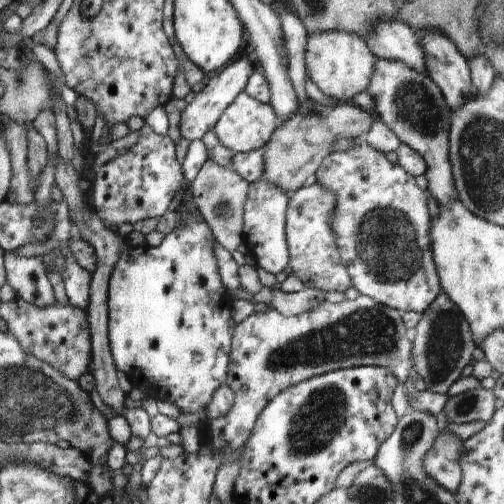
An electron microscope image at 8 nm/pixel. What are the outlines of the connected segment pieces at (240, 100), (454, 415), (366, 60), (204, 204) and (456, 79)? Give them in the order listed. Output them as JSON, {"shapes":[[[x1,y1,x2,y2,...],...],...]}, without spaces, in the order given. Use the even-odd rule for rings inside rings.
{"shapes":[[[242,91,234,98,234,102,222,112,222,116,212,130,224,148,229,148,235,153,249,153,264,147,278,126,276,113,269,104,262,104]],[[480,386,461,395,448,396,442,414,450,424,468,424,476,420,488,422,496,409,496,396,492,389,484,389]],[[326,30,306,36,304,62,306,62,308,79,316,84,324,96,338,100,339,103,348,102,359,92,366,91,374,74,374,64,377,59,368,48,368,44,356,34]],[[208,159,188,188,196,210,210,226,215,241,228,252,234,252,243,242,243,212,249,189,248,181,240,178,231,168,222,168,214,160]],[[424,30,420,35,426,54,425,72,440,88,448,106,458,110,458,106,477,94,470,78,468,61,452,40,438,30]]]}

